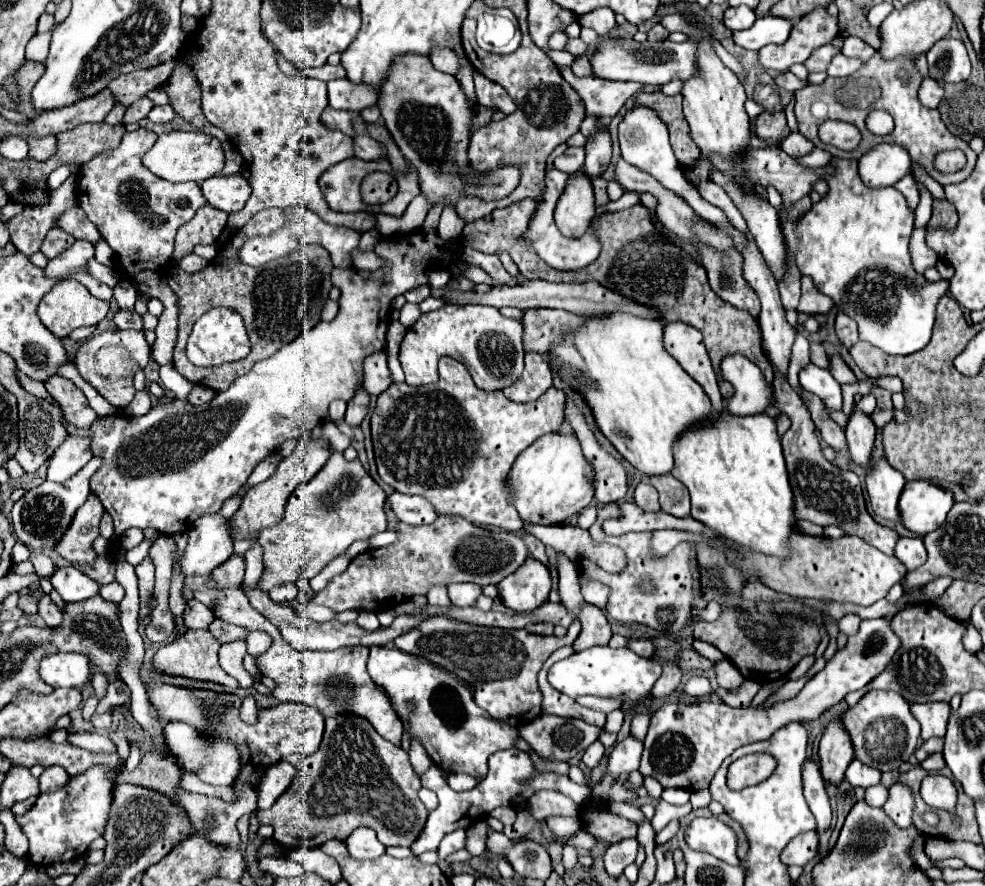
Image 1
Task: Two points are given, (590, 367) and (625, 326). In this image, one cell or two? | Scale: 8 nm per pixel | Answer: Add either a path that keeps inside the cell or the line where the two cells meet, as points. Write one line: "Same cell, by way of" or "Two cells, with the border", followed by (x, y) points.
Same cell, by way of (593, 367)

